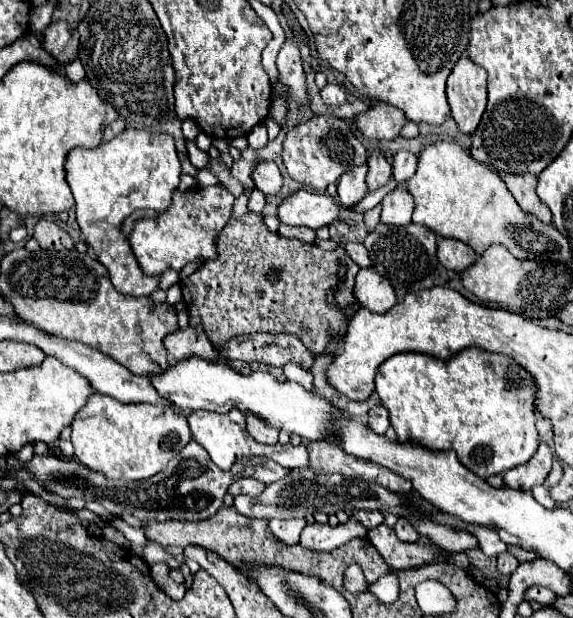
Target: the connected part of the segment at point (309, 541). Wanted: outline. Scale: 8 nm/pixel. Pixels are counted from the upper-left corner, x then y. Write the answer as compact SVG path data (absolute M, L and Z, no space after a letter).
M349 518L345 524L331 528L329 524L307 524L301 532L301 546L309 550L335 550L337 546L349 542L349 538L365 538L367 528L363 528L355 518Z

